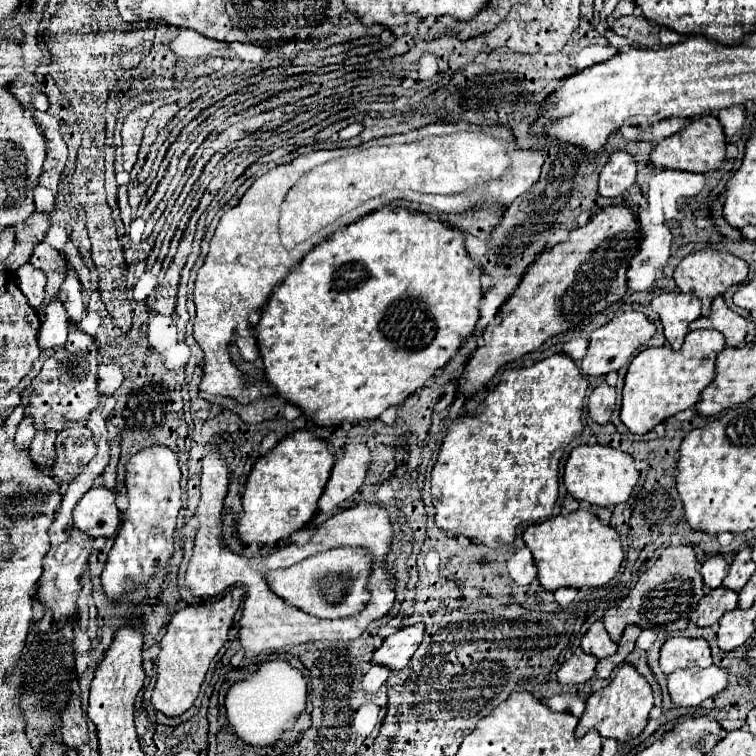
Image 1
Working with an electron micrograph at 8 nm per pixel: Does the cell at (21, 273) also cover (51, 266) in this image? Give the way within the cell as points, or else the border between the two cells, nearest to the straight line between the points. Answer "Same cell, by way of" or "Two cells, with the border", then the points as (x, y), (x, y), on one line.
Two cells, with the border (29, 263), (34, 268), (40, 269), (42, 272), (44, 272), (47, 278), (47, 284), (45, 287), (45, 300), (42, 302), (41, 308), (37, 311)

